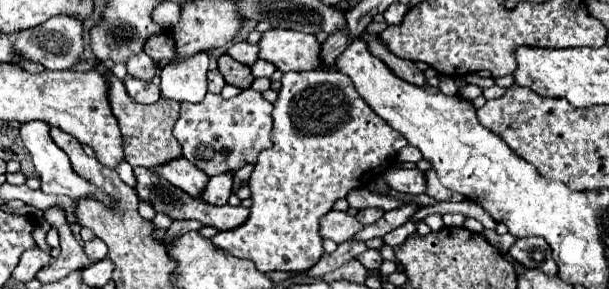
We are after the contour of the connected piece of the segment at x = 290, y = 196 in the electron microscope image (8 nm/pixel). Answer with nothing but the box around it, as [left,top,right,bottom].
[211,68,407,272]

